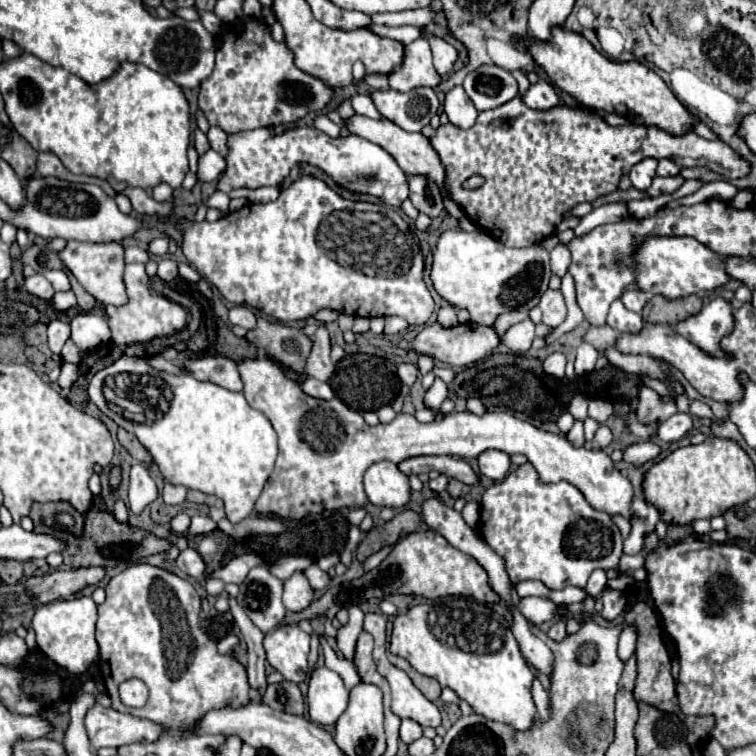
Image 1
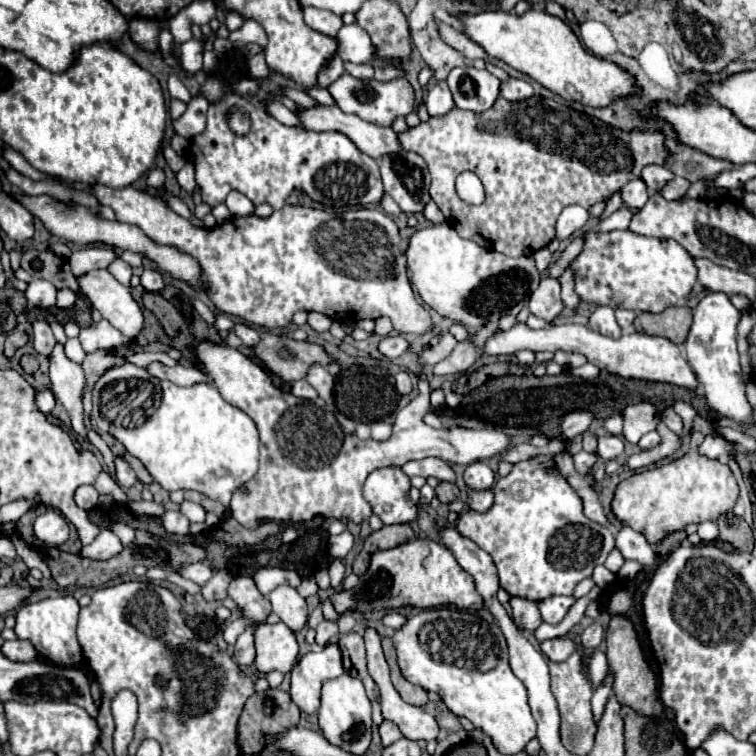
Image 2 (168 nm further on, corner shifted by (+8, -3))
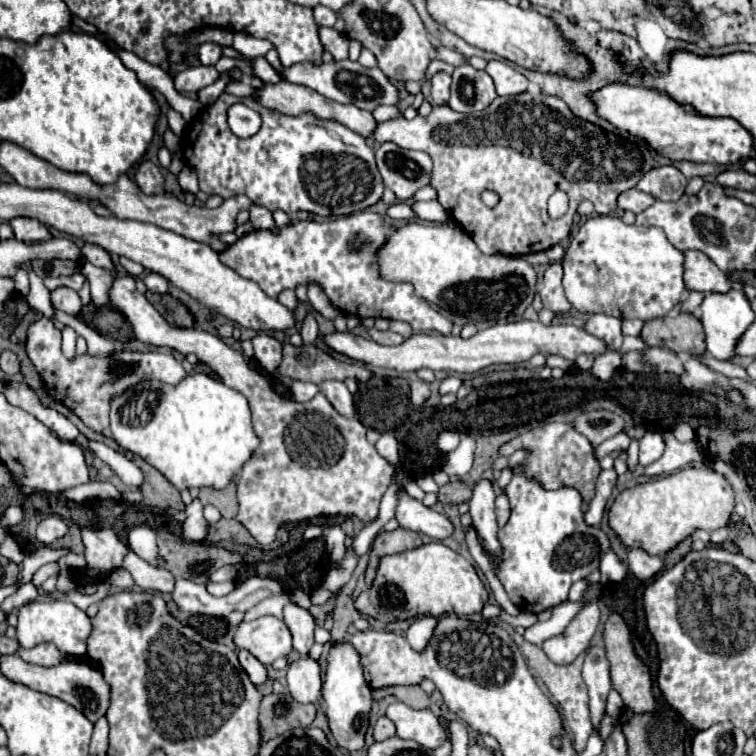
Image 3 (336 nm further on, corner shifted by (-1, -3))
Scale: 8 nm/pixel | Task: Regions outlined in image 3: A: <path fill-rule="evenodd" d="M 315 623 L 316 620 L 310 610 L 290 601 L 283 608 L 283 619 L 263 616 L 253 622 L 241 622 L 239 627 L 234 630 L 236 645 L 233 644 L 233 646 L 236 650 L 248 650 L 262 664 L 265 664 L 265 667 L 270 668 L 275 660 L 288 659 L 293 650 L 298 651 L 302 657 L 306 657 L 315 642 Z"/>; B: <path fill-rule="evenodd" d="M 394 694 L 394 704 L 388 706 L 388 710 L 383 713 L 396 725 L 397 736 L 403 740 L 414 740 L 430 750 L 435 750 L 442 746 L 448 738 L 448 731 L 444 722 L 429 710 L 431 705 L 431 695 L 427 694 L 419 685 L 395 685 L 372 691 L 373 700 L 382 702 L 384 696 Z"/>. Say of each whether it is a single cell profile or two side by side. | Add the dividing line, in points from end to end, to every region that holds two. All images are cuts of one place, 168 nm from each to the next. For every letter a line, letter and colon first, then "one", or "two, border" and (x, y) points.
A: two, border (283, 619), (282, 621), (291, 633), (293, 649)
B: two, border (394, 700), (403, 701), (416, 709), (428, 709)

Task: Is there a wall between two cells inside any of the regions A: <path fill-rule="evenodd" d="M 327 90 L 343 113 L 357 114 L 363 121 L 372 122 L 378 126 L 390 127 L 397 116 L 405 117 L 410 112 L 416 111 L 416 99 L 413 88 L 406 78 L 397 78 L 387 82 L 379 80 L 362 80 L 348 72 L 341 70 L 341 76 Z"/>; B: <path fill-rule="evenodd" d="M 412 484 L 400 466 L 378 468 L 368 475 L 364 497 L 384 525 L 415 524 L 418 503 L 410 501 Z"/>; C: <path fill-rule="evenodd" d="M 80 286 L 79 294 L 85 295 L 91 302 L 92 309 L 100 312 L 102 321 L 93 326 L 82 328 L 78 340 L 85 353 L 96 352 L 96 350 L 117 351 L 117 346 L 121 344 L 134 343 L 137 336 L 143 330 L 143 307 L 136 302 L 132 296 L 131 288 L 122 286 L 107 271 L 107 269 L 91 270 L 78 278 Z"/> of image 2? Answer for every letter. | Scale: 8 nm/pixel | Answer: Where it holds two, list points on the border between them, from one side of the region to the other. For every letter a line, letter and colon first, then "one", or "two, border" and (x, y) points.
A: one
B: one
C: two, border (102, 319), (104, 318), (116, 327), (131, 342)

